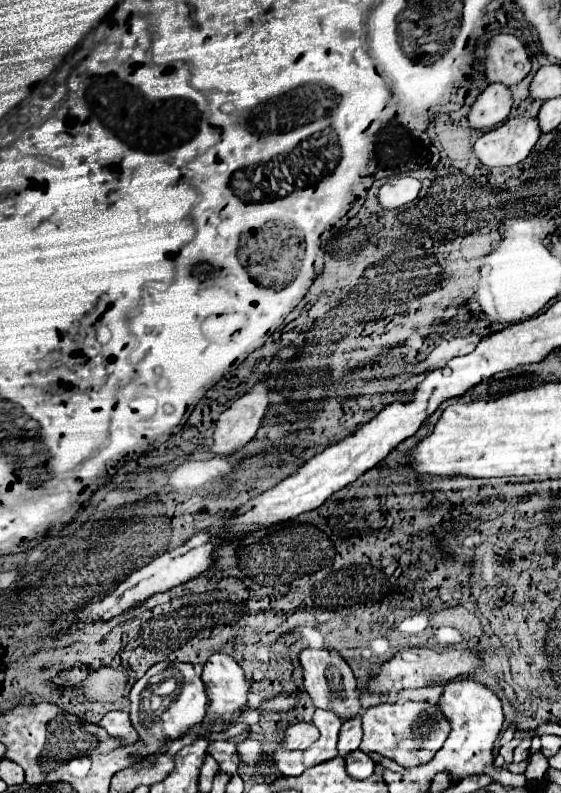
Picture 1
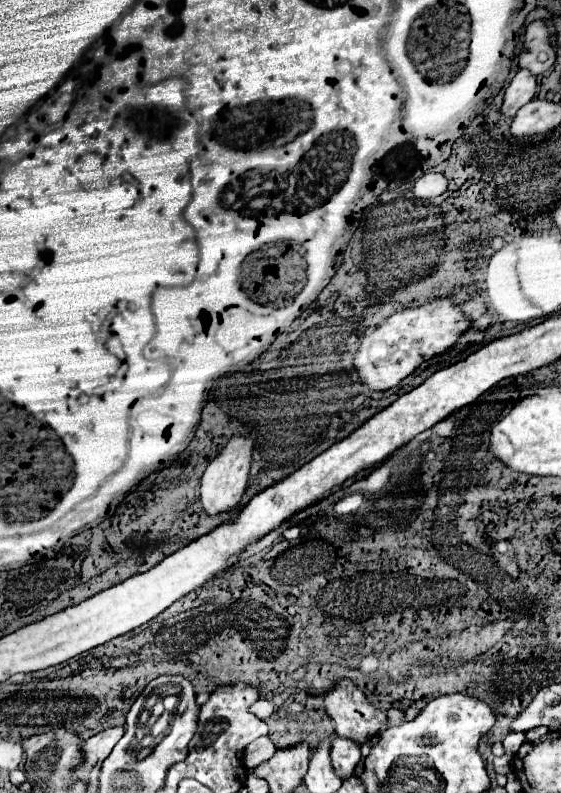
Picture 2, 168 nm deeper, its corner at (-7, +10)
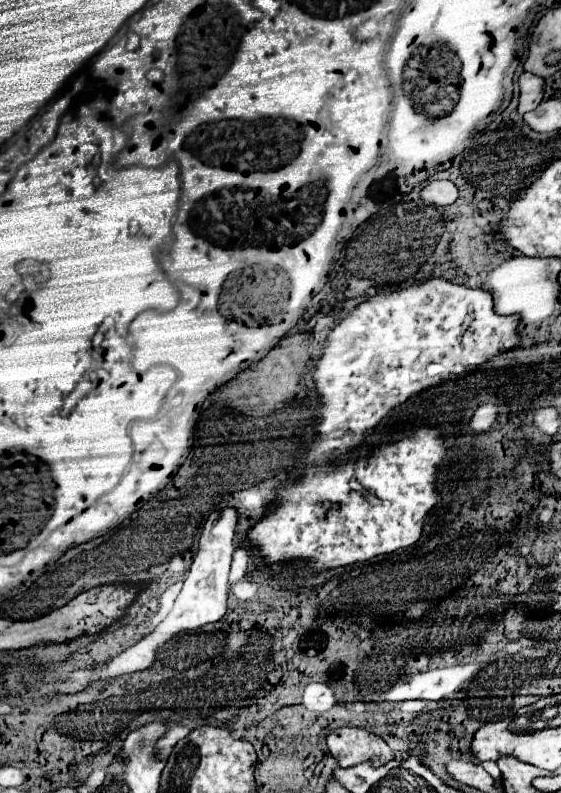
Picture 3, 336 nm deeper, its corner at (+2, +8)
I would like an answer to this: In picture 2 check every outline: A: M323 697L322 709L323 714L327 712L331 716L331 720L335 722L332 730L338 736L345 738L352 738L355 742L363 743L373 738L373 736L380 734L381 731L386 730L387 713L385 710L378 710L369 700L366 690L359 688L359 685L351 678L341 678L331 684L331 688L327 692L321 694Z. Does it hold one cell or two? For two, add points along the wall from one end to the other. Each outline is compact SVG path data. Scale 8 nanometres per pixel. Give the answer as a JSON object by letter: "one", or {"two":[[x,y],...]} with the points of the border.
{"A":"one"}

